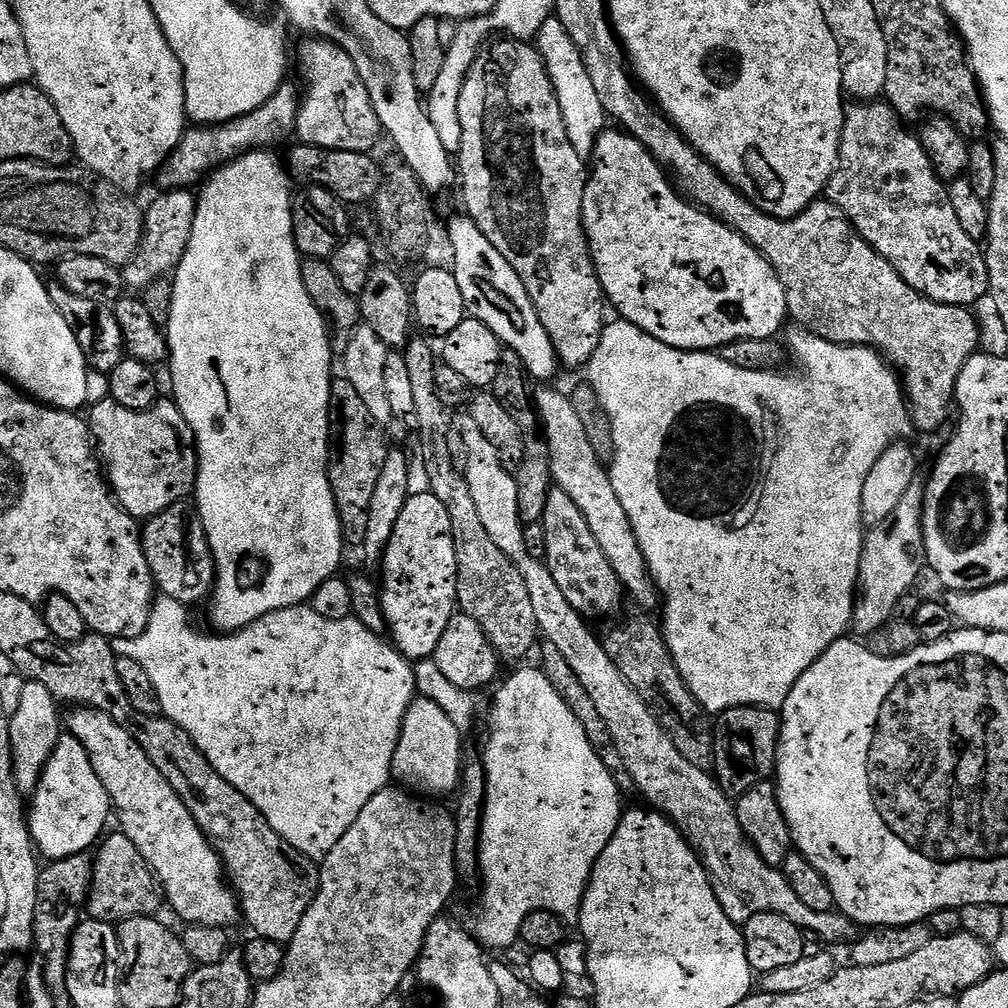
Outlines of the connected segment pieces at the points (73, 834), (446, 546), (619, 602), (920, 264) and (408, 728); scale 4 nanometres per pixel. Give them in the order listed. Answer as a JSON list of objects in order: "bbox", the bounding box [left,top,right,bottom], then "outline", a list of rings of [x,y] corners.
[{"bbox":[26,734,110,861],"outline":[[[70,734],[62,735],[58,746],[54,746],[54,754],[50,754],[50,762],[46,762],[42,770],[42,778],[30,797],[30,803],[32,808],[30,804],[26,815],[32,842],[39,855],[48,856],[44,858],[49,861],[88,852],[101,839],[100,831],[108,816],[110,820],[110,801],[106,786],[102,786],[98,774],[94,774],[94,766],[90,766],[90,758],[82,742],[78,742]]]},{"bbox":[378,492,458,662],"outline":[[[432,492],[408,497],[384,551],[383,568],[384,581],[378,585],[391,643],[410,662],[435,657],[438,641],[458,608],[458,562],[450,514]]]},{"bbox":[540,486,626,622],"outline":[[[554,486],[550,490],[549,493],[545,493],[544,508],[540,513],[540,523],[546,530],[546,554],[543,561],[548,565],[554,582],[558,582],[558,590],[566,594],[566,602],[570,602],[570,606],[574,606],[574,610],[578,610],[580,616],[589,622],[604,620],[607,616],[614,615],[623,606],[624,600],[626,604],[625,590],[620,585],[618,574],[614,574],[606,554],[602,554],[602,550],[598,547],[598,541],[594,538],[578,506],[575,506],[560,488]]]},{"bbox":[826,102,990,306],"outline":[[[887,102],[853,103],[844,114],[840,165],[826,189],[827,199],[843,210],[862,239],[886,258],[911,288],[939,304],[973,306],[990,292],[985,249],[962,230],[954,214],[954,202],[950,202],[948,184],[936,177],[934,166],[920,144],[920,136],[904,128],[907,128],[905,121]]]},{"bbox":[393,696,464,798],"outline":[[[427,696],[416,697],[403,720],[402,734],[399,736],[398,748],[394,752],[393,779],[405,789],[428,798],[442,798],[440,796],[446,792],[453,793],[459,787],[460,771],[464,765],[460,732],[459,725],[450,721],[449,715],[438,706],[437,702],[431,702]]]}]

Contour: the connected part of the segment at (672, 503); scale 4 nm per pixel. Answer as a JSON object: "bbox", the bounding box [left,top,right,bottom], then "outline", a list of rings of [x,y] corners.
{"bbox":[586,318,914,714],"outline":[[[616,318],[616,321],[614,321],[614,322],[613,322],[613,324],[612,324],[612,321],[611,321],[611,322],[608,322],[608,323],[605,323],[605,326],[604,326],[604,332],[603,332],[603,334],[602,334],[602,335],[600,335],[600,341],[599,341],[599,342],[598,342],[598,350],[594,350],[594,354],[593,354],[593,355],[592,355],[592,357],[591,357],[591,358],[590,358],[590,362],[589,362],[589,363],[588,363],[588,366],[587,366],[587,369],[586,369],[586,375],[588,375],[588,376],[586,376],[586,380],[587,380],[587,383],[589,383],[589,384],[591,384],[591,385],[592,385],[592,389],[593,389],[593,390],[594,390],[594,391],[595,391],[595,392],[596,392],[596,393],[597,393],[597,394],[598,394],[598,398],[602,398],[602,406],[603,406],[603,407],[604,407],[604,409],[605,409],[605,410],[606,410],[606,414],[607,414],[607,415],[608,415],[608,417],[609,417],[609,418],[610,418],[610,426],[611,426],[611,427],[612,427],[612,429],[613,429],[613,430],[614,430],[614,450],[615,450],[615,451],[616,451],[616,453],[614,453],[614,455],[613,455],[613,456],[612,456],[612,458],[611,458],[611,461],[610,461],[610,475],[611,475],[611,478],[612,478],[612,481],[613,481],[613,482],[614,482],[614,494],[618,494],[618,502],[622,502],[622,507],[623,507],[623,508],[625,508],[625,509],[626,509],[626,518],[630,518],[630,526],[634,526],[634,534],[635,534],[635,535],[636,535],[636,537],[637,537],[637,538],[638,538],[638,546],[642,546],[642,554],[643,554],[643,555],[644,555],[644,557],[645,557],[645,558],[646,558],[646,566],[647,566],[647,567],[648,567],[648,569],[649,569],[649,570],[650,570],[650,574],[651,574],[651,575],[652,575],[652,580],[653,580],[653,581],[654,581],[654,582],[655,582],[655,584],[656,584],[656,589],[658,589],[658,591],[660,591],[660,598],[661,598],[661,601],[662,601],[662,613],[663,613],[663,612],[664,612],[664,620],[663,620],[663,619],[662,619],[662,631],[663,631],[663,634],[664,634],[664,640],[665,640],[665,641],[666,641],[666,642],[667,642],[667,643],[668,643],[668,649],[669,649],[669,650],[670,650],[670,654],[671,654],[671,655],[672,655],[672,657],[673,657],[673,658],[674,658],[674,666],[678,666],[678,674],[682,674],[682,678],[683,678],[683,679],[684,679],[684,681],[685,681],[685,682],[686,682],[686,686],[690,686],[690,694],[694,694],[694,698],[698,698],[698,702],[699,702],[699,703],[700,703],[700,705],[701,705],[701,706],[702,706],[702,707],[704,707],[704,710],[705,710],[705,712],[707,712],[707,713],[709,713],[709,714],[719,714],[719,713],[722,713],[722,712],[725,712],[725,711],[726,711],[726,710],[730,710],[730,709],[731,709],[731,708],[741,708],[741,707],[742,707],[742,706],[750,706],[750,707],[751,707],[751,708],[770,708],[770,709],[773,709],[773,710],[780,710],[780,709],[783,709],[783,706],[784,706],[784,703],[785,703],[785,702],[786,702],[786,698],[790,698],[790,690],[794,690],[794,686],[795,686],[795,685],[796,685],[796,683],[797,683],[797,682],[798,682],[798,678],[802,678],[802,674],[806,674],[806,670],[810,670],[810,666],[814,666],[814,662],[818,662],[818,658],[819,658],[819,657],[820,657],[820,655],[821,655],[821,654],[822,654],[822,653],[823,653],[823,652],[824,652],[824,651],[826,651],[826,650],[827,650],[827,648],[828,648],[828,647],[830,647],[830,645],[831,645],[831,644],[833,644],[833,642],[835,642],[835,641],[836,641],[836,640],[838,640],[838,639],[841,639],[841,637],[843,637],[843,636],[844,636],[844,635],[845,635],[845,633],[847,633],[847,632],[844,632],[844,631],[846,631],[846,630],[847,630],[847,631],[849,631],[849,628],[850,628],[850,625],[851,625],[851,622],[852,622],[852,609],[853,609],[853,607],[854,607],[854,605],[855,605],[855,602],[856,602],[856,597],[857,597],[857,595],[858,595],[858,585],[859,585],[859,582],[860,582],[860,563],[861,563],[861,562],[862,562],[862,550],[863,550],[863,549],[864,549],[864,537],[865,537],[865,535],[866,535],[866,529],[865,529],[865,526],[864,526],[864,524],[863,524],[863,520],[862,520],[862,490],[863,490],[863,487],[864,487],[864,486],[866,486],[866,478],[868,478],[868,477],[869,477],[869,473],[870,473],[870,470],[872,470],[872,469],[873,469],[873,467],[874,467],[874,462],[876,462],[876,461],[878,461],[878,458],[881,458],[881,457],[882,457],[882,454],[883,454],[883,452],[884,452],[884,451],[885,451],[885,450],[886,450],[886,449],[887,449],[887,448],[888,448],[888,446],[889,446],[889,445],[892,445],[892,444],[894,444],[894,443],[897,443],[897,442],[900,442],[900,441],[903,441],[903,440],[904,440],[904,439],[905,439],[905,438],[908,438],[908,437],[904,437],[904,436],[908,436],[908,435],[910,435],[910,434],[911,434],[911,432],[914,432],[914,417],[913,417],[913,415],[912,415],[912,413],[911,413],[911,411],[910,411],[910,401],[909,401],[909,399],[908,399],[908,397],[907,397],[907,395],[906,395],[906,389],[905,389],[905,387],[904,387],[904,385],[903,385],[903,383],[902,383],[902,380],[901,380],[901,377],[900,377],[900,376],[899,376],[899,375],[898,375],[898,373],[897,373],[897,371],[896,371],[896,369],[895,369],[895,368],[893,368],[893,367],[892,367],[892,365],[891,365],[891,364],[889,364],[889,363],[888,363],[888,361],[887,361],[887,360],[885,360],[885,359],[884,359],[884,357],[883,357],[883,356],[881,356],[881,355],[880,355],[880,353],[879,353],[879,352],[877,352],[877,351],[876,351],[876,349],[874,349],[874,348],[859,348],[859,347],[858,347],[858,346],[854,346],[854,345],[853,345],[853,344],[848,344],[848,345],[844,345],[844,344],[835,344],[835,343],[834,343],[834,342],[830,342],[830,341],[829,341],[829,340],[827,340],[827,339],[826,339],[826,338],[818,338],[818,337],[817,337],[817,336],[815,336],[815,334],[813,334],[813,332],[805,332],[805,331],[803,331],[803,330],[796,330],[796,333],[794,333],[794,334],[793,334],[793,336],[792,336],[792,352],[791,352],[791,348],[790,348],[790,356],[791,356],[791,359],[792,359],[792,356],[793,356],[793,358],[794,358],[794,359],[796,359],[796,364],[797,364],[797,366],[798,366],[798,367],[800,367],[800,368],[801,368],[801,372],[800,372],[800,373],[798,373],[798,374],[797,374],[797,376],[783,376],[783,374],[782,374],[782,373],[780,373],[780,370],[765,370],[765,369],[762,369],[762,368],[743,368],[743,367],[742,367],[742,366],[730,366],[730,362],[726,362],[726,361],[725,361],[725,360],[724,360],[724,357],[723,357],[723,355],[720,355],[720,354],[713,354],[713,353],[712,353],[712,352],[687,352],[687,351],[686,351],[686,350],[682,350],[682,349],[681,349],[681,348],[675,348],[675,347],[674,347],[674,346],[666,346],[666,342],[658,342],[658,338],[654,338],[654,337],[653,337],[653,336],[651,336],[651,335],[650,335],[650,334],[646,334],[646,333],[645,333],[645,332],[643,332],[643,330],[641,330],[641,329],[640,329],[640,328],[639,328],[639,327],[638,327],[638,326],[634,326],[634,325],[633,325],[633,324],[632,324],[632,323],[630,323],[630,322],[629,322],[629,321],[628,321],[628,320],[625,320],[625,319],[623,319],[623,318]]]}

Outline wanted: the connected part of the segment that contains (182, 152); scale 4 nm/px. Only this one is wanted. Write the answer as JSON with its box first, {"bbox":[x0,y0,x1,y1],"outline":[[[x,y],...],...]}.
{"bbox":[154,83,302,189],"outline":[[[281,83],[279,90],[261,108],[240,116],[237,120],[228,120],[225,124],[189,127],[180,139],[180,147],[156,173],[154,183],[157,184],[157,189],[195,189],[240,156],[245,156],[248,152],[272,150],[277,147],[275,144],[284,144],[288,139],[293,139],[302,107],[302,92],[288,83]]]}

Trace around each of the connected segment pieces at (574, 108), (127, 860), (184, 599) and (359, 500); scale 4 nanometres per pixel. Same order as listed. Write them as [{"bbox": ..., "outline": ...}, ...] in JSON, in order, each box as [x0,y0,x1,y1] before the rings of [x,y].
[{"bbox":[534,18,606,157],"outline":[[[553,18],[542,26],[534,44],[550,74],[550,82],[554,86],[558,104],[562,106],[562,118],[574,150],[578,150],[580,156],[591,157],[596,150],[596,140],[605,131],[606,113],[602,98],[598,98],[598,90],[594,90],[594,82],[590,82],[590,74],[586,74],[586,62],[582,62],[582,54],[578,54],[578,46],[574,46],[574,38],[570,38],[560,20]]]},{"bbox":[87,832,162,925],"outline":[[[113,832],[113,836],[108,841],[105,839],[94,852],[92,881],[88,887],[87,915],[91,919],[115,925],[135,916],[155,917],[160,904],[162,908],[162,889],[142,854],[138,854],[138,846],[134,846],[134,842],[130,842],[124,832]]]},{"bbox":[140,503,216,606],"outline":[[[195,503],[175,504],[143,521],[140,541],[146,554],[146,566],[150,566],[152,583],[163,595],[189,606],[211,597],[216,583],[216,563]]]},{"bbox":[328,379,390,545],"outline":[[[333,379],[332,401],[328,407],[328,477],[344,539],[349,545],[363,545],[366,538],[375,482],[390,451],[389,445],[384,445],[384,434],[385,429],[374,420],[348,379]]]}]

